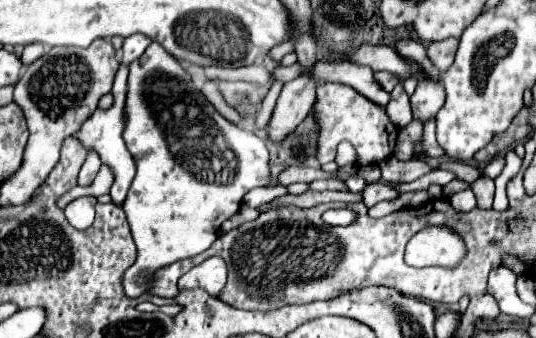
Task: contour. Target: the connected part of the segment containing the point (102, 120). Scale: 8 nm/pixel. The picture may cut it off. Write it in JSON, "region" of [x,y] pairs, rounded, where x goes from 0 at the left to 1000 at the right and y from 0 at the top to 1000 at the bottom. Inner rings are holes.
{"region":[[[224,189],[220,201],[220,219],[216,219],[216,237],[213,237],[213,260],[209,260],[209,284],[213,284],[213,308],[201,320],[201,325],[179,325],[157,367],[153,379],[142,391],[142,408],[160,432],[160,438],[175,438],[183,456],[187,456],[187,473],[209,503],[213,515],[213,544],[209,544],[209,562],[205,562],[205,580],[209,580],[209,598],[213,604],[224,604],[231,598],[231,580],[243,556],[243,538],[246,538],[246,521],[254,509],[254,485],[246,473],[246,456],[239,450],[231,414],[228,414],[228,385],[231,385],[231,337],[228,337],[228,320],[231,320],[231,296],[235,296],[235,231],[239,231],[239,195]]]}

